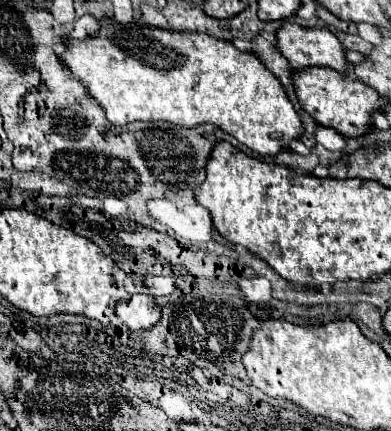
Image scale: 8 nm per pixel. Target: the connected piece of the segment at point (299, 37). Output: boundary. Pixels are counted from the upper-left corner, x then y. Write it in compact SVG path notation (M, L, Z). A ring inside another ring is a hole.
M287 22L277 30L277 48L297 72L311 66L327 66L341 74L349 70L345 46L327 28L303 28Z

